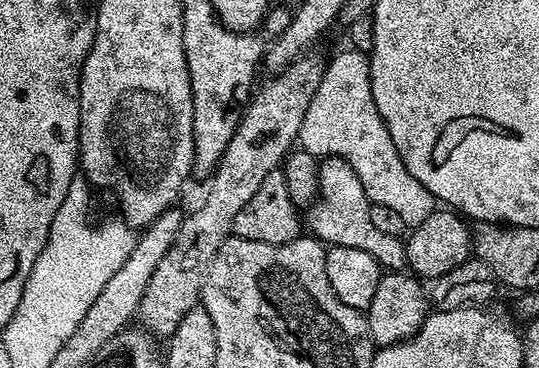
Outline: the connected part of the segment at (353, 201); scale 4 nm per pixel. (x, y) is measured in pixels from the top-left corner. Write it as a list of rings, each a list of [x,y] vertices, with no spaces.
[[[318,171],[317,199],[307,209],[307,228],[316,239],[326,246],[351,247],[371,254],[385,270],[401,270],[407,264],[405,240],[379,230],[371,222],[370,202],[359,178],[353,172]]]

